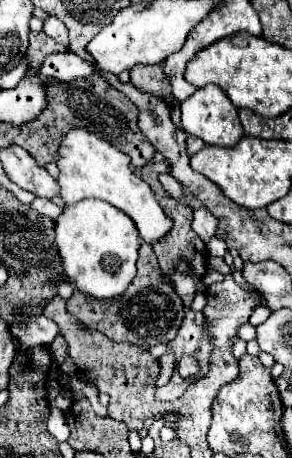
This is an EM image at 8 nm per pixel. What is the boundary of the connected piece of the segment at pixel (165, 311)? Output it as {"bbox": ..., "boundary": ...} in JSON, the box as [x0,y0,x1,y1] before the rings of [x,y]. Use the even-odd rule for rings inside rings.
{"bbox":[67,244,185,348],"boundary":[[[141,244],[141,248],[139,248],[139,260],[137,260],[137,276],[133,278],[133,282],[129,284],[129,288],[119,298],[109,300],[109,302],[99,302],[95,298],[91,298],[91,296],[75,290],[73,296],[67,300],[67,312],[73,314],[75,318],[79,318],[85,328],[103,332],[105,336],[109,336],[115,342],[133,342],[133,344],[139,344],[143,348],[149,348],[149,346],[159,344],[159,342],[171,342],[175,338],[177,330],[179,330],[179,324],[181,324],[183,316],[185,316],[183,314],[183,302],[177,296],[177,292],[173,290],[173,286],[161,282],[159,274],[161,274],[161,268],[157,264],[157,256],[155,256],[153,248],[149,244]]]}

